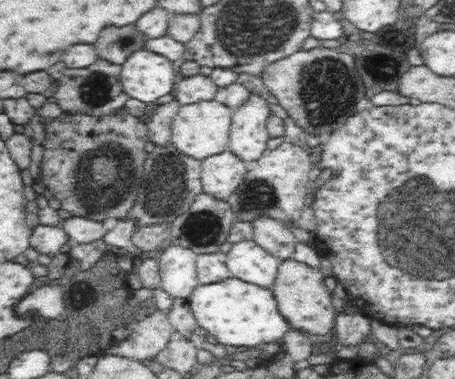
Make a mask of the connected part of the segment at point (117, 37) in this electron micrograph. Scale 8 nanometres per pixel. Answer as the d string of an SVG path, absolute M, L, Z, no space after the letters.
M131 25L107 27L93 45L99 58L121 66L135 49L143 47L143 37Z

